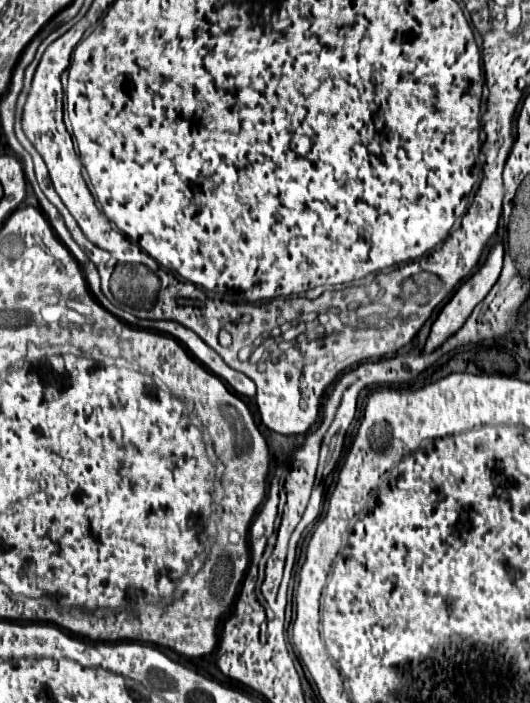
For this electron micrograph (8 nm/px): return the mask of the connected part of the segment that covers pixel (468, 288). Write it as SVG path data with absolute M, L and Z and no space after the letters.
M496 245L490 251L486 263L466 283L462 283L460 289L454 293L454 297L442 307L438 319L432 325L424 353L432 353L434 349L438 349L450 335L454 335L454 331L462 327L462 323L466 323L470 311L484 299L484 295L488 295L492 285L498 281L502 269L502 257L504 257L504 247Z

